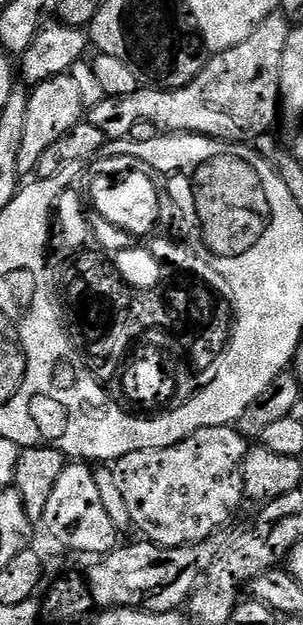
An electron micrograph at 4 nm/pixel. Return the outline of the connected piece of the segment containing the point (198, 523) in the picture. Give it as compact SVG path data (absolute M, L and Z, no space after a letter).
M235 426L203 427L172 447L131 451L115 460L112 472L130 509L132 527L140 530L147 542L160 547L190 547L211 540L212 534L226 526L240 506L245 506L243 465L249 446L249 440Z

